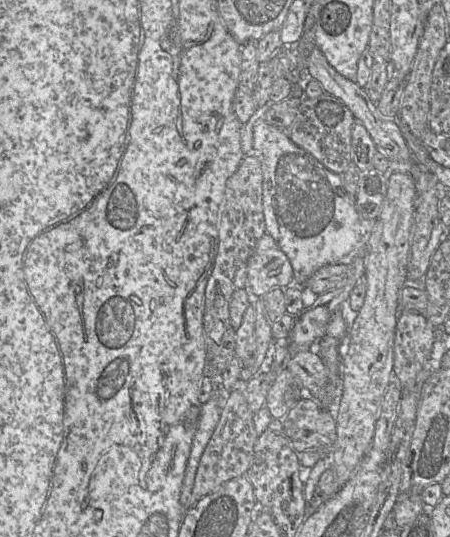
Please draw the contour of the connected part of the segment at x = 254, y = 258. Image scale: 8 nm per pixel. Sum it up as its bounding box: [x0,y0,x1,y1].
[246,234,295,298]

